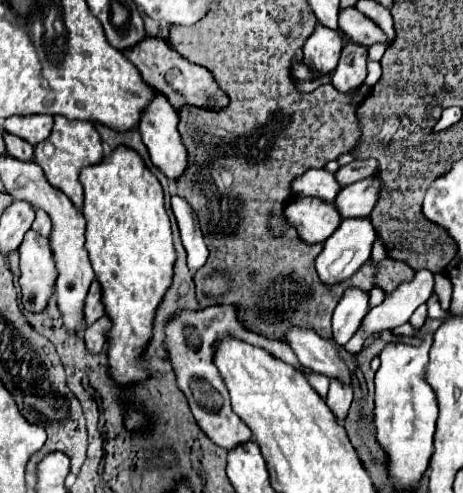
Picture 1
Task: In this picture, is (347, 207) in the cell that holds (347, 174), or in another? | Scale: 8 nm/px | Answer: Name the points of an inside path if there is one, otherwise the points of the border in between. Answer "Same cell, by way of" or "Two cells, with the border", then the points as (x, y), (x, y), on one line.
Two cells, with the border (342, 188), (346, 187), (347, 185), (352, 185), (353, 183), (357, 183), (357, 181), (367, 179), (367, 177), (375, 175)

